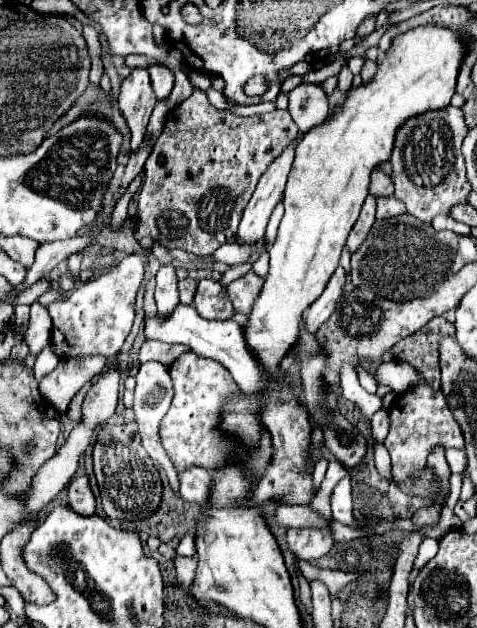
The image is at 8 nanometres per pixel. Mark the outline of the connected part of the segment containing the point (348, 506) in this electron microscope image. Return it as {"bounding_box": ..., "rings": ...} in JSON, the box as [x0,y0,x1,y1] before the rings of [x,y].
{"bounding_box":[331,477,359,529],"rings":[[[343,477],[337,487],[333,489],[331,495],[331,509],[333,509],[333,519],[359,529],[359,525],[353,519],[353,503],[351,503],[351,477]]]}

